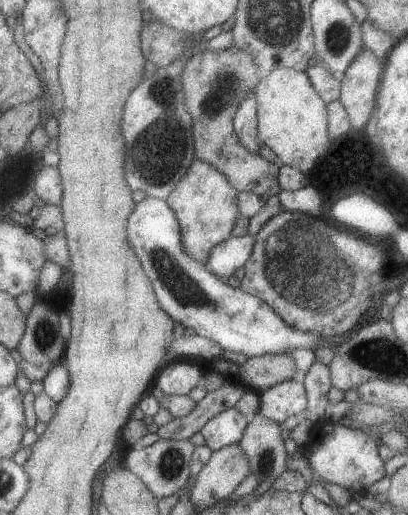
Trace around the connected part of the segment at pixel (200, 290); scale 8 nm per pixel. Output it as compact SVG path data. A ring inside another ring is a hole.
M147 197L136 203L128 217L126 241L141 262L158 303L166 314L174 322L192 327L198 336L216 341L222 349L252 358L280 353L288 355L298 348L316 352L328 344L329 340L324 340L322 335L290 327L268 303L245 293L241 288L233 289L226 279L188 257L182 247L178 219L166 200Z

